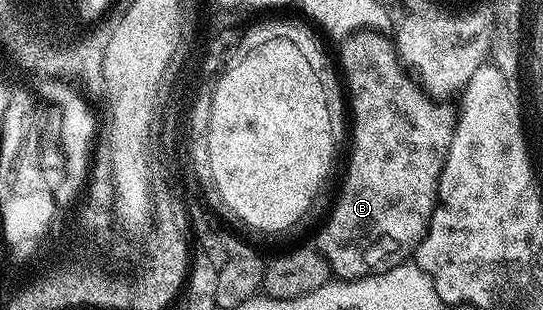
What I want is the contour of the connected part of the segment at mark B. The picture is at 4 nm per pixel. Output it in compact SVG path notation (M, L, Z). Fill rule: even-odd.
M358 33L345 40L342 47L342 71L346 74L346 87L350 90L350 111L354 114L354 144L350 147L350 164L346 167L346 180L342 183L342 192L338 195L338 200L334 203L334 208L330 211L330 216L326 219L326 227L318 231L318 250L326 259L333 278L338 281L371 278L372 273L385 273L393 271L406 258L413 256L418 250L419 243L426 236L426 230L430 228L430 218L434 212L434 204L438 202L438 178L446 164L450 142L454 136L455 112L433 101L424 93L417 82L404 70L402 63L399 62L398 52L395 51L395 44L382 33Z

